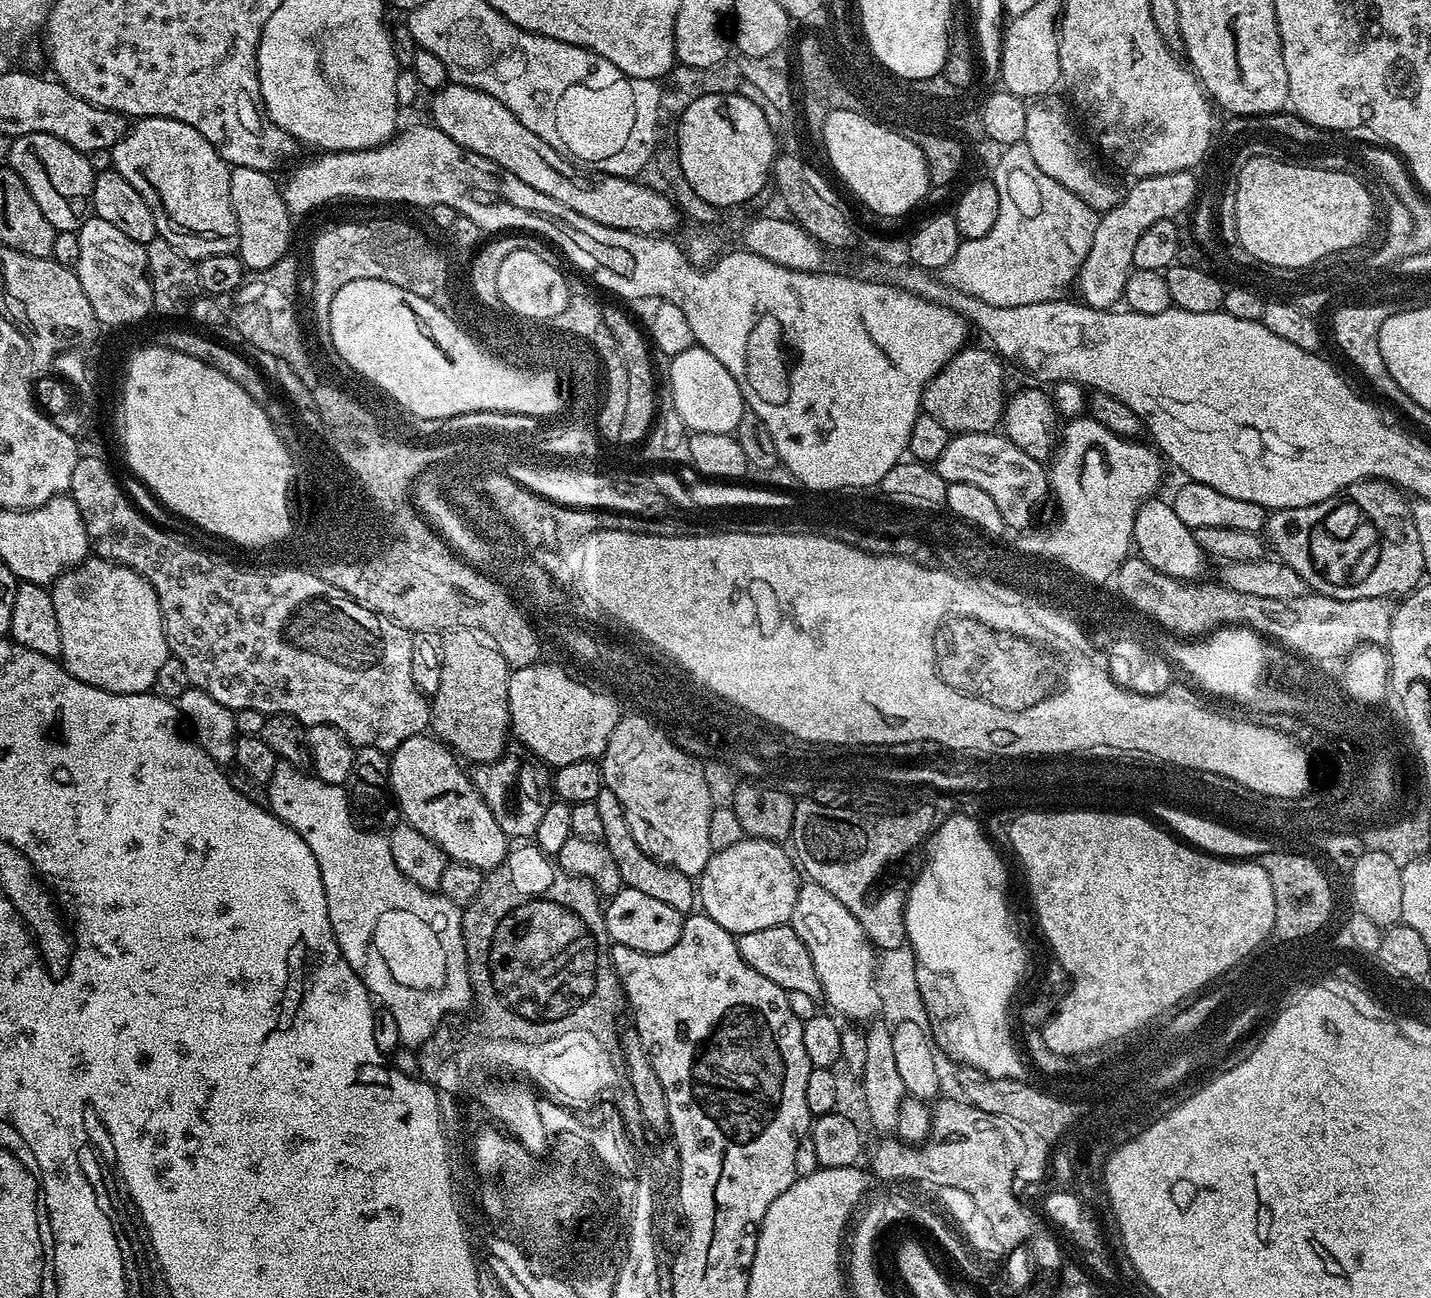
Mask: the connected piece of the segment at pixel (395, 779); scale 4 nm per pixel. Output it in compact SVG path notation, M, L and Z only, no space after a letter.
M421 734L406 738L390 754L388 765L390 766L390 782L395 807L400 807L403 819L414 830L422 830L430 842L434 842L442 849L449 861L458 864L469 864L481 870L499 868L505 863L510 851L508 836L504 828L499 824L497 813L490 810L487 799L480 797L478 789L472 785L472 780L460 769L461 761L457 759L451 748L441 742L435 735Z

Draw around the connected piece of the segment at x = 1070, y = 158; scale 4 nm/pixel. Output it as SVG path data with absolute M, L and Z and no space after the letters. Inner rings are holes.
M1044 98L1033 103L1026 114L1026 134L1023 143L1027 144L1034 162L1038 162L1038 170L1042 174L1050 174L1054 182L1066 186L1082 202L1095 208L1097 213L1103 214L1112 209L1119 202L1122 192L1116 189L1108 180L1100 177L1100 172L1088 161L1084 148L1080 145L1080 136L1074 125L1068 121L1064 108L1053 98ZM1036 104L1036 105L1035 105Z

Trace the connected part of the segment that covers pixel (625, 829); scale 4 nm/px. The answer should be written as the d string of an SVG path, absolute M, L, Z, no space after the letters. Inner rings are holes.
M606 787L601 788L595 801L598 806L598 815L602 818L602 830L604 831L602 843L608 847L610 854L614 854L614 863L618 865L618 874L622 874L624 887L647 894L649 898L654 898L657 902L666 902L666 906L674 906L674 910L682 914L691 913L698 904L698 892L694 887L693 877L682 874L667 863L659 864L654 857L647 856L640 849L640 844L636 841L631 826L628 825L630 817L625 812L622 802L614 798L611 790Z

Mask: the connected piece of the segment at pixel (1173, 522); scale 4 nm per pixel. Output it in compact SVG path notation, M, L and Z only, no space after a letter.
M1153 498L1145 502L1138 510L1134 518L1134 530L1132 538L1134 541L1135 551L1140 559L1144 560L1154 570L1158 570L1167 576L1173 576L1175 580L1195 581L1204 572L1204 563L1206 557L1204 551L1194 542L1192 529L1187 528L1174 514L1171 503L1167 499Z

